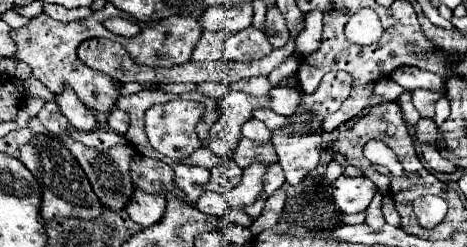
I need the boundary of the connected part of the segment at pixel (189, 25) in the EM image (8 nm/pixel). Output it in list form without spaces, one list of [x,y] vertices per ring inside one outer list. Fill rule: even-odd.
[[[169,16],[165,20],[157,20],[157,22],[149,22],[149,24],[141,22],[141,32],[137,36],[131,36],[131,38],[113,36],[113,40],[119,40],[127,48],[131,58],[139,60],[139,64],[153,66],[153,68],[157,68],[157,66],[171,68],[171,66],[179,66],[179,64],[189,62],[199,36],[201,36],[201,24],[197,18]],[[159,54],[163,54],[163,56],[159,56]]]

